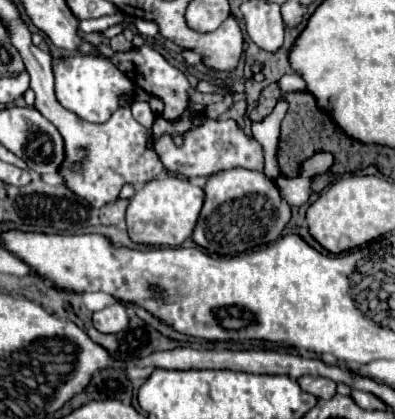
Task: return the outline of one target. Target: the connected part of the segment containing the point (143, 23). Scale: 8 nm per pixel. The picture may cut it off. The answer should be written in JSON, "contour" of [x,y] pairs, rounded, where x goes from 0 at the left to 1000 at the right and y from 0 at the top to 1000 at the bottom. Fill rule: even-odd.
{"contour":[[[344,43],[344,48],[339,48],[339,62],[344,62],[344,72],[349,72],[359,86],[375,86],[375,91],[385,91],[385,86],[400,81],[400,62],[395,62],[390,53],[380,53],[380,48],[354,48],[354,43]]]}

